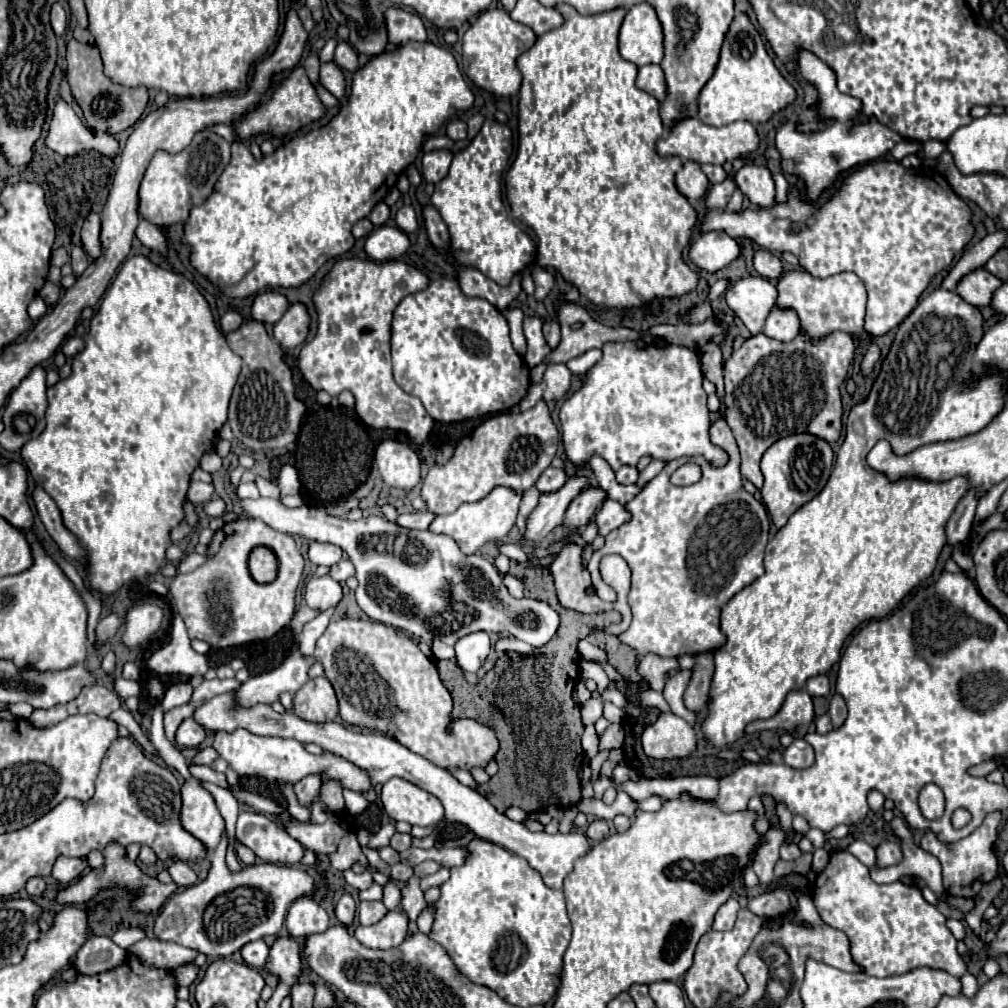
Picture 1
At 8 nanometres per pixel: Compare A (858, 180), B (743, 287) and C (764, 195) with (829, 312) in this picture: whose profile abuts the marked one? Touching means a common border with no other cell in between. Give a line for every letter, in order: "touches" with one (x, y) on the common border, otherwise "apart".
A: touches (844, 272)
B: touches (777, 292)
C: apart

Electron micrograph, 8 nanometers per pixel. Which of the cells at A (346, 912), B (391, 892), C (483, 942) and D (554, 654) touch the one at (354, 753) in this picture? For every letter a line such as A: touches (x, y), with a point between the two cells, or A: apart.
A: apart
B: apart
C: touches (525, 860)
D: touches (493, 805)

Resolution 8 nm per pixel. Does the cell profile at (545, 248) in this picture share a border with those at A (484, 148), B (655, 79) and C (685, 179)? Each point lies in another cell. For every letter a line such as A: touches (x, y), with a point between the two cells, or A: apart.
A: touches (514, 219)
B: touches (644, 90)
C: touches (677, 187)

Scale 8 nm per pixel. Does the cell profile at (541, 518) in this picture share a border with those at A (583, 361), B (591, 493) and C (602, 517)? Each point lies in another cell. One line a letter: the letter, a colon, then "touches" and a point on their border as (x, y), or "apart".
A: apart
B: touches (569, 505)
C: apart

